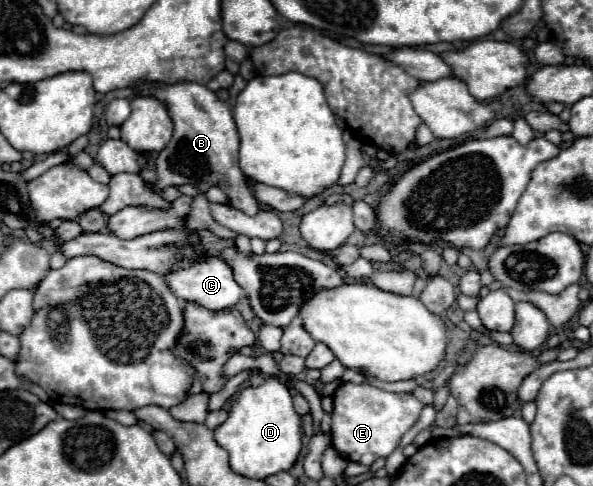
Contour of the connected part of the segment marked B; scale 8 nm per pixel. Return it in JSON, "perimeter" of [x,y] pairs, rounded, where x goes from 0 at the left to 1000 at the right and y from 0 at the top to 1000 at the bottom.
{"perimeter":[[[236,165],[236,169],[226,169],[226,181],[229,181],[233,198],[260,198],[263,206],[270,206],[280,218],[280,226],[293,251],[293,280],[263,325],[266,366],[260,374],[250,374],[250,383],[256,391],[277,391],[280,383],[304,383],[304,379],[324,379],[324,383],[341,379],[341,374],[361,379],[384,399],[395,428],[401,428],[422,444],[432,440],[438,428],[435,428],[425,395],[415,383],[415,362],[408,358],[408,350],[401,342],[401,272],[398,272],[398,255],[395,255],[384,214],[371,210],[358,185],[351,185],[347,177],[341,177],[334,169],[300,169],[300,173],[266,169],[263,173],[263,169]]]}

